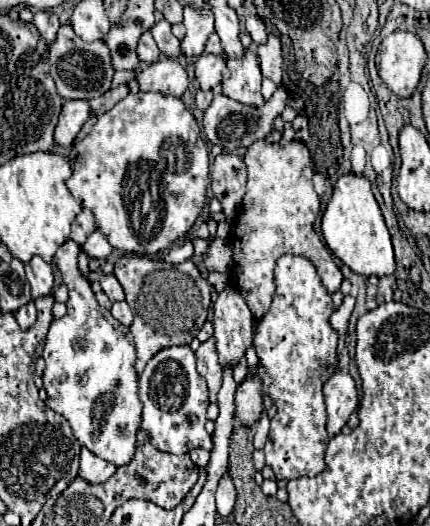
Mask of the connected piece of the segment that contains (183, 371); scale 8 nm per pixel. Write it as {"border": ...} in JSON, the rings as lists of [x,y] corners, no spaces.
{"border":[[[171,346],[157,352],[139,378],[139,396],[143,400],[141,428],[149,434],[151,444],[161,452],[177,454],[205,448],[211,452],[211,434],[205,430],[209,392],[207,382],[195,370],[195,354],[189,346]]]}

